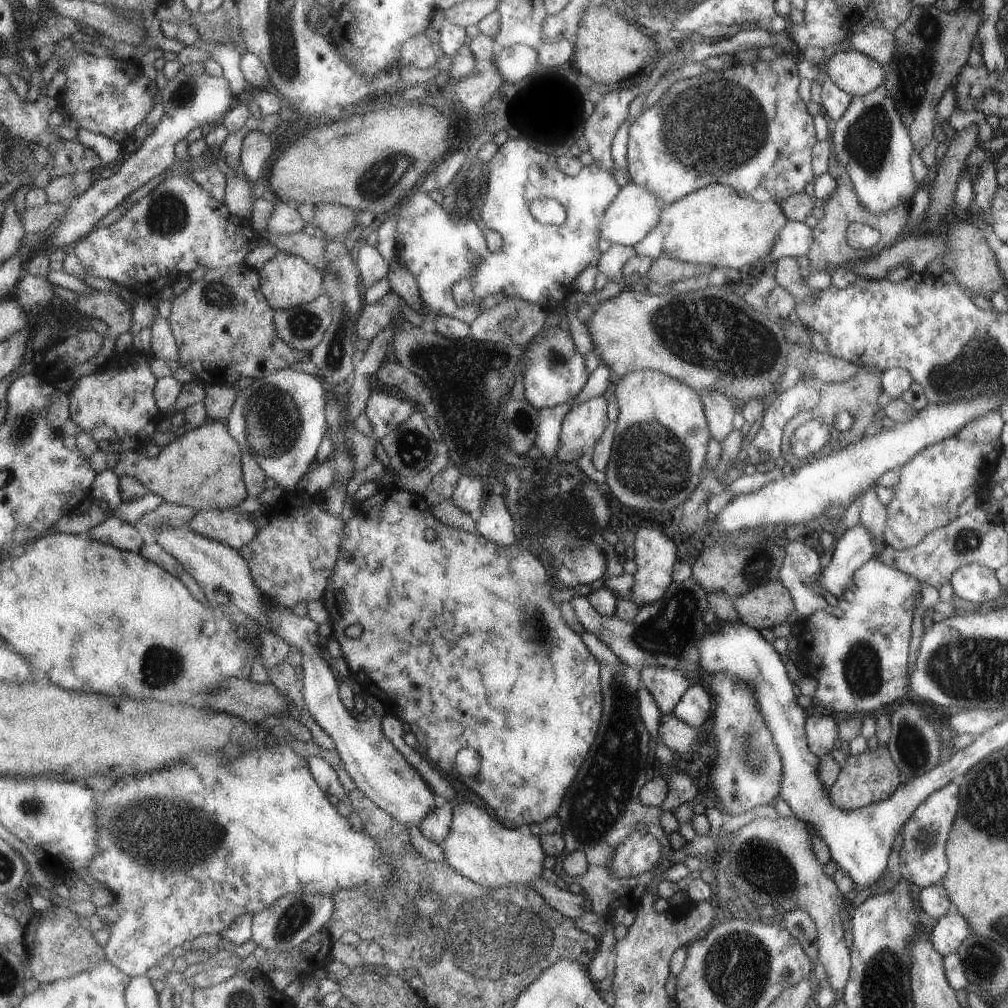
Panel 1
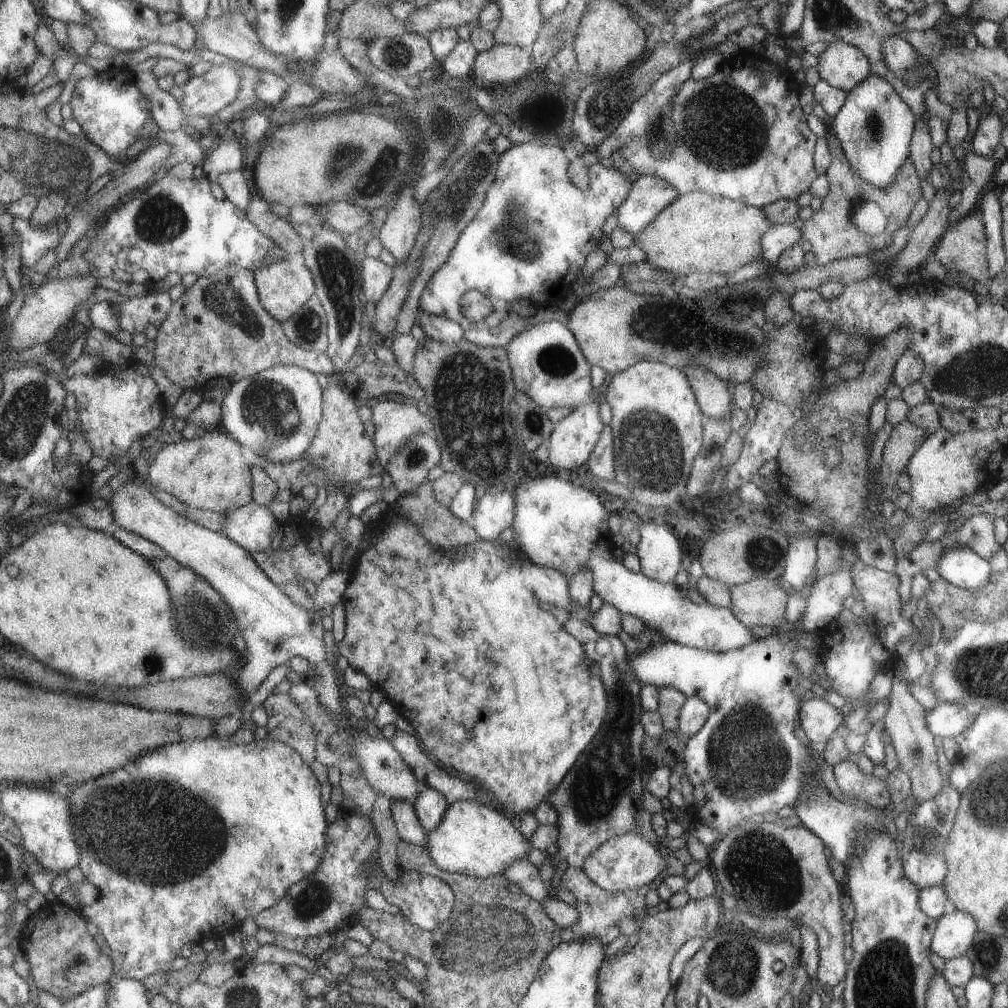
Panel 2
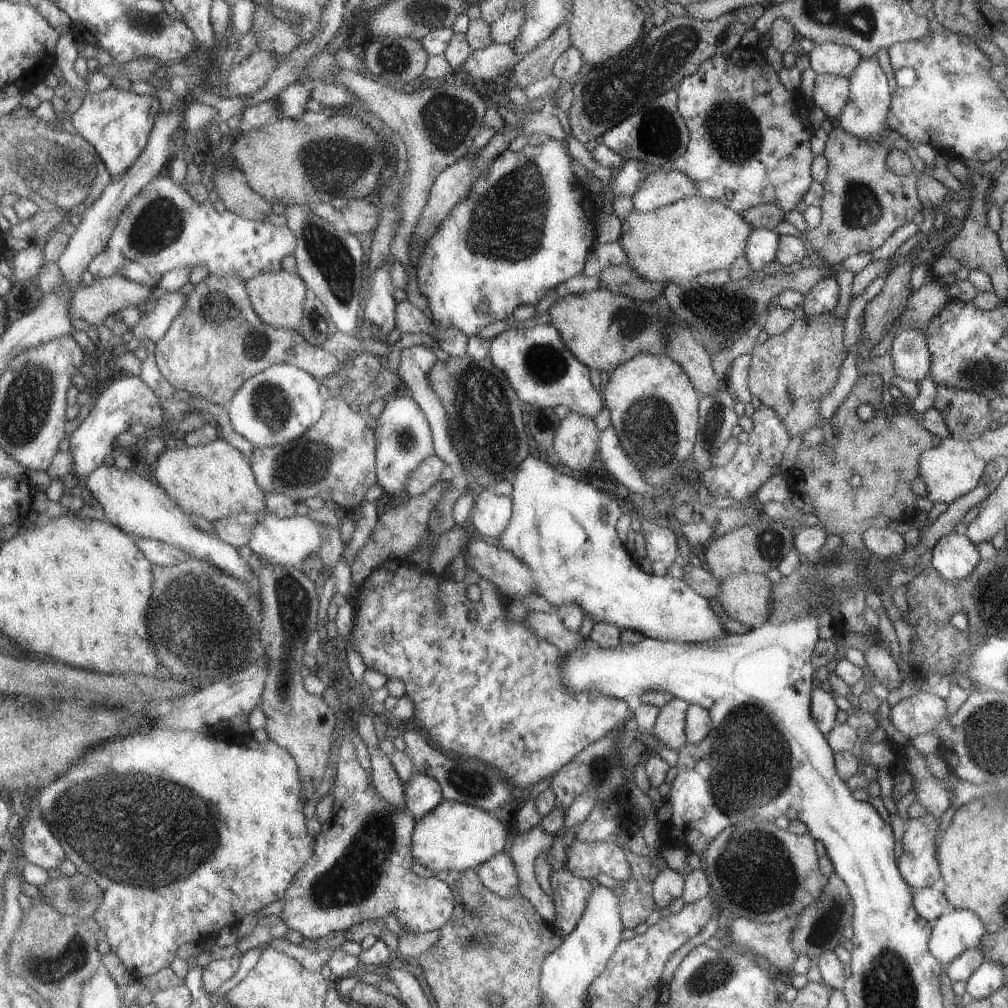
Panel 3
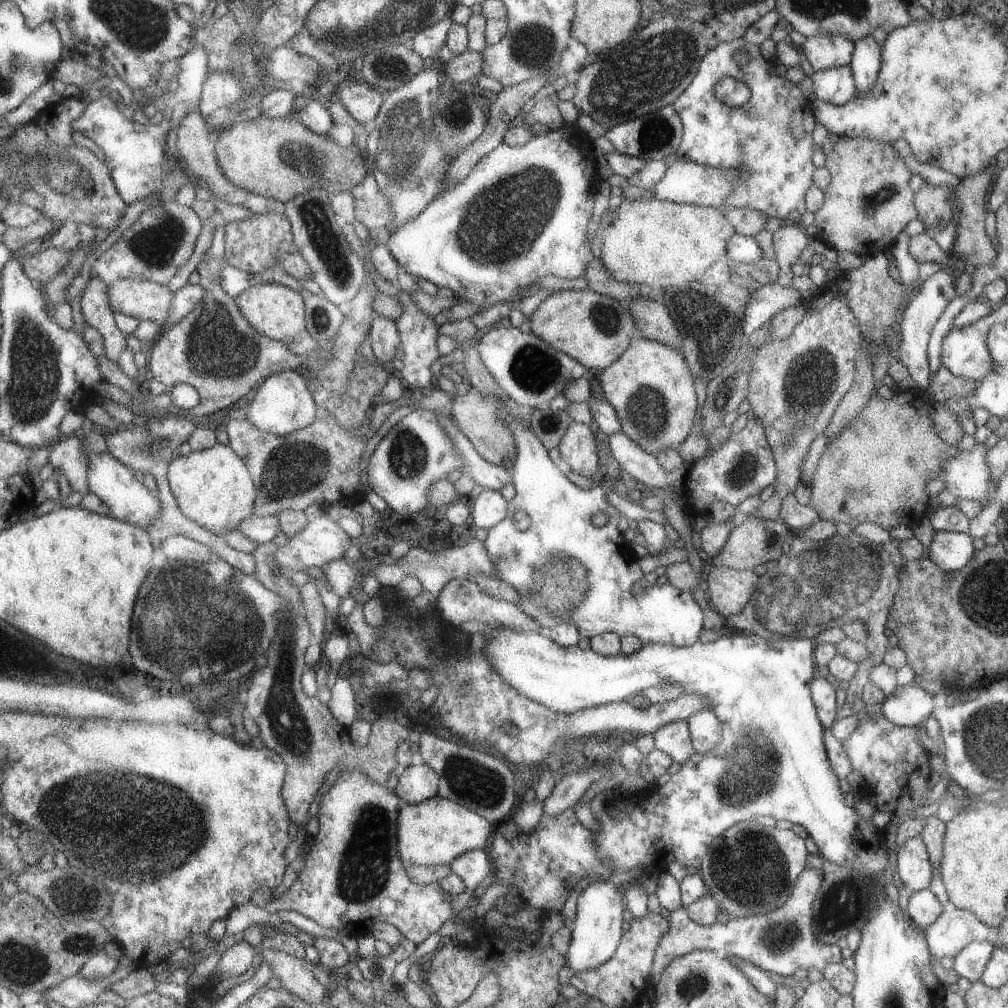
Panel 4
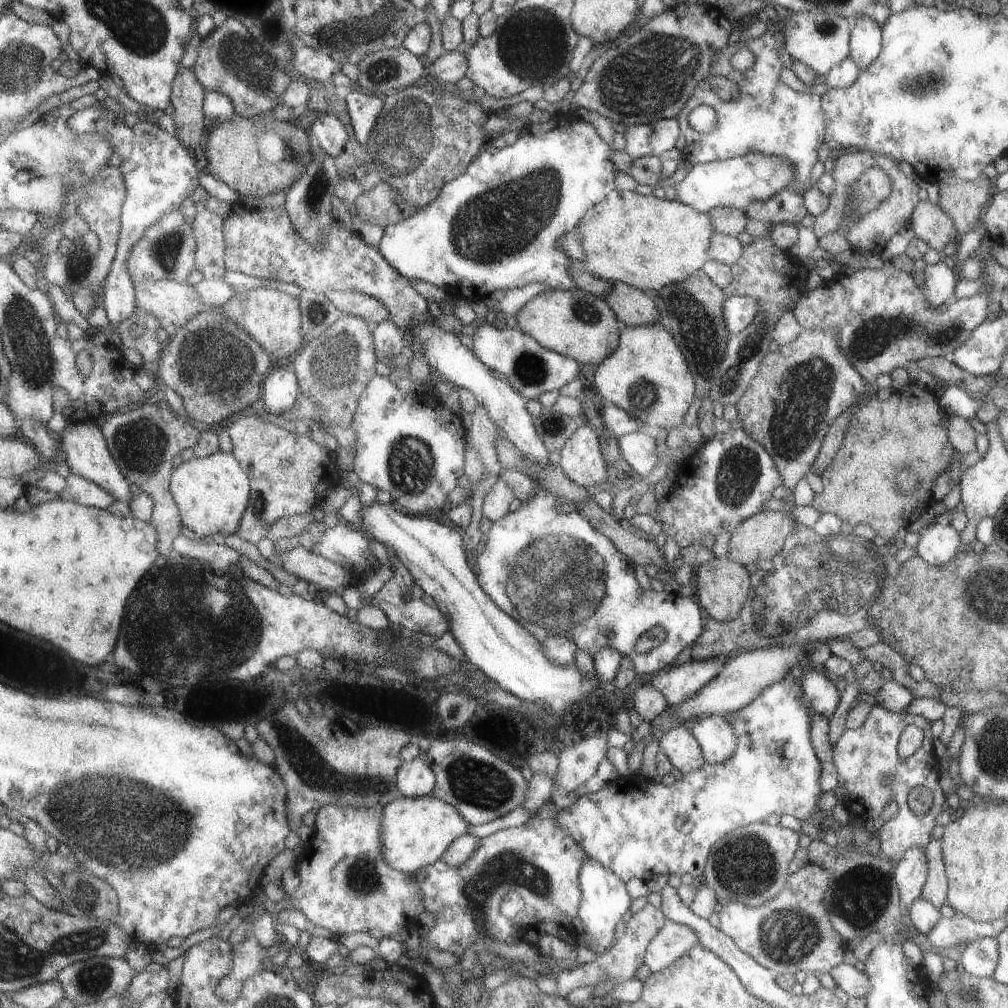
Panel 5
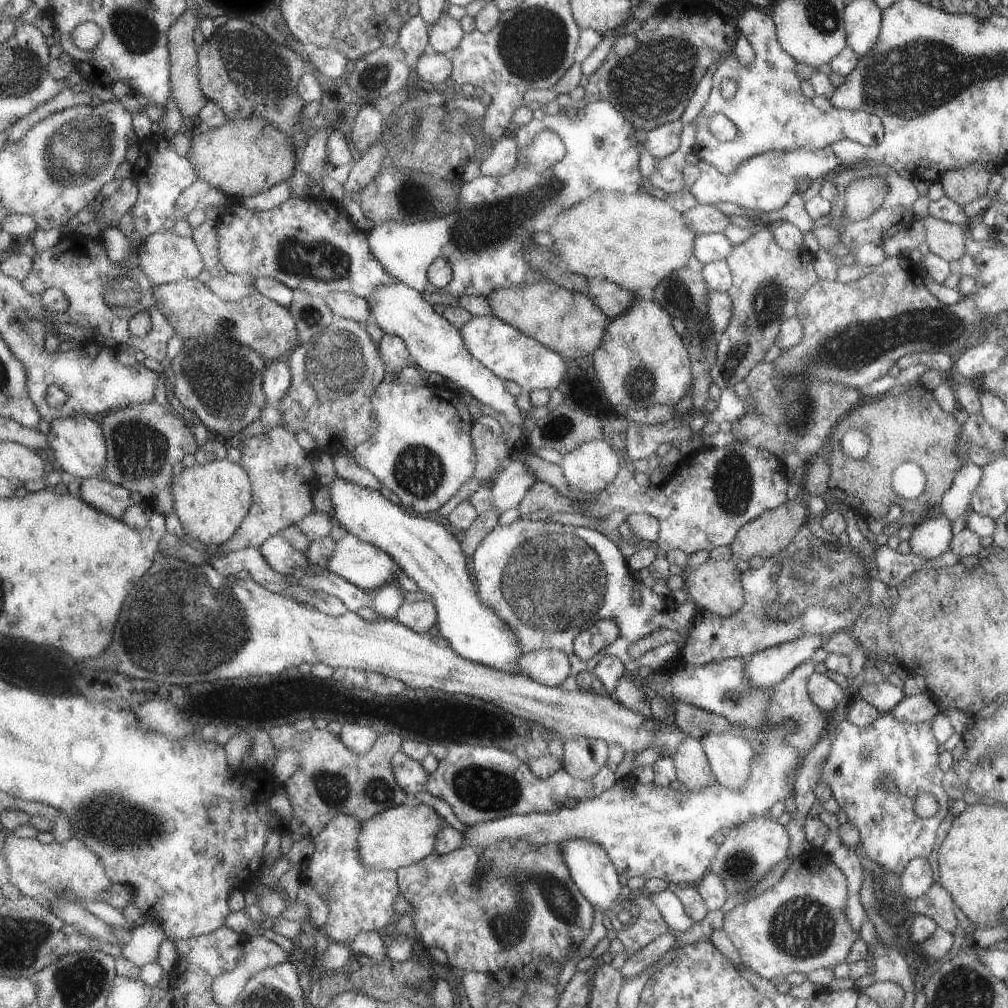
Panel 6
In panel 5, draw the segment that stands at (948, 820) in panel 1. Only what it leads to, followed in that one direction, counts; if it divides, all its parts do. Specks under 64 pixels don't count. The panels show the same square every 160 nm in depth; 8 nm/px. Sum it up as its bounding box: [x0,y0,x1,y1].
[893,846,927,909]

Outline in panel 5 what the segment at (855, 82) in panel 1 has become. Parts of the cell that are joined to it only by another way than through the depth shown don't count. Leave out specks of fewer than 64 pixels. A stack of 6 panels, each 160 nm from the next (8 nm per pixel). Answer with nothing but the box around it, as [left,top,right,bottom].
[780,9,851,75]

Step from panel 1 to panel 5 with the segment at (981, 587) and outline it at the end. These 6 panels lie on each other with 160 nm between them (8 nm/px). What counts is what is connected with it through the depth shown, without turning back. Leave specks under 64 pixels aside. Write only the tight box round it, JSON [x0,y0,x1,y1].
[914,520,963,566]

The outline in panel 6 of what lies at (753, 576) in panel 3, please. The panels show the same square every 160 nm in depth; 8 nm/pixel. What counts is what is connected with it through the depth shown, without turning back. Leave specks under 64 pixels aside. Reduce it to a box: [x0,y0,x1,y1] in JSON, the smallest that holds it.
[684,558,743,617]

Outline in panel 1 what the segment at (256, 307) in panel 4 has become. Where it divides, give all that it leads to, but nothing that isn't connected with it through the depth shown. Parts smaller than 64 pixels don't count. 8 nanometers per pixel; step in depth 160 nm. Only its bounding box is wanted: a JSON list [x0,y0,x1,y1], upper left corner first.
[259,251,324,309]

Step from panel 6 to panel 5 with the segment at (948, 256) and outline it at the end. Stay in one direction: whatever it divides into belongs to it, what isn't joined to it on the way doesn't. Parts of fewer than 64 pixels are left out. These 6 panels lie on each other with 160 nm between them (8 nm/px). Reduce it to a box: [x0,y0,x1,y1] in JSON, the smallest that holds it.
[908,200,958,253]

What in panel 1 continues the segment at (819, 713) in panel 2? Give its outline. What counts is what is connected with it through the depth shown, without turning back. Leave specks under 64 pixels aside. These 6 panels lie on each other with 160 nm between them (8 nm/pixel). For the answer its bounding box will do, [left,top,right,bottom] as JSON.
[805,715,837,758]

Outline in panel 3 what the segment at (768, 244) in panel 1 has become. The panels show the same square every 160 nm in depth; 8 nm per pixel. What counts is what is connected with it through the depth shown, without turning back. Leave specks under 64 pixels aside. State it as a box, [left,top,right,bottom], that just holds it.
[618,194,785,285]

